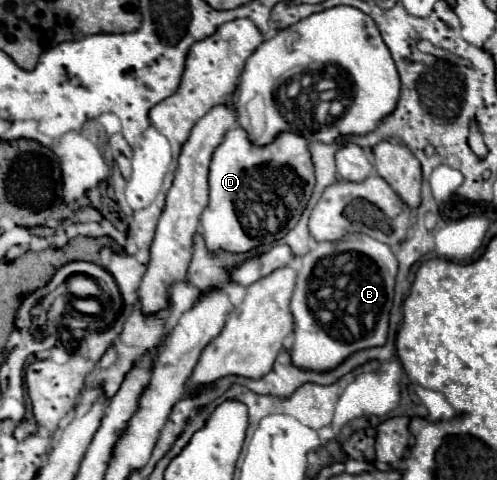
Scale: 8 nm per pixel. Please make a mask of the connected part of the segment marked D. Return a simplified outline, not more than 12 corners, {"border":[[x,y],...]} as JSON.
{"border":[[226,133],[202,213],[208,251],[280,241],[314,189],[308,143]]}

